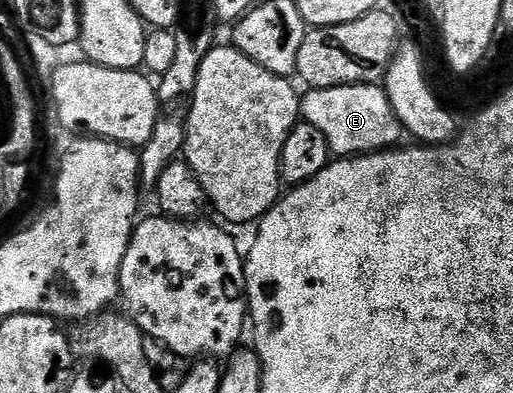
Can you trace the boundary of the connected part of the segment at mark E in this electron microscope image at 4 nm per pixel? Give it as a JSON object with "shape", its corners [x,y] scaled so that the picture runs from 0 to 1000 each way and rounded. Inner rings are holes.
{"shape":[[[671,214],[651,224],[612,224],[587,244],[593,313],[614,321],[657,402],[749,387],[784,364],[786,328],[774,308],[749,221],[735,214]]]}

